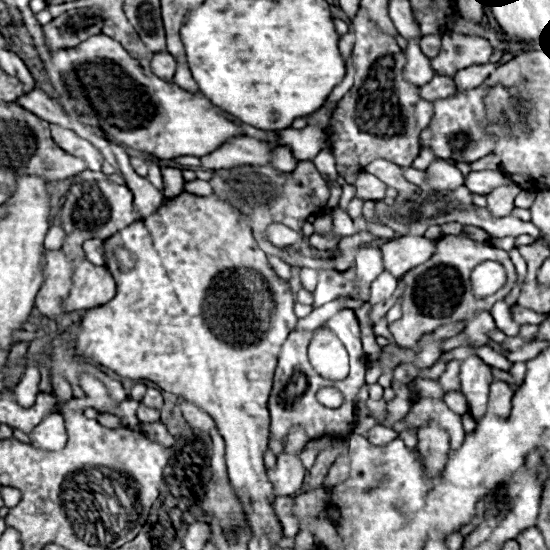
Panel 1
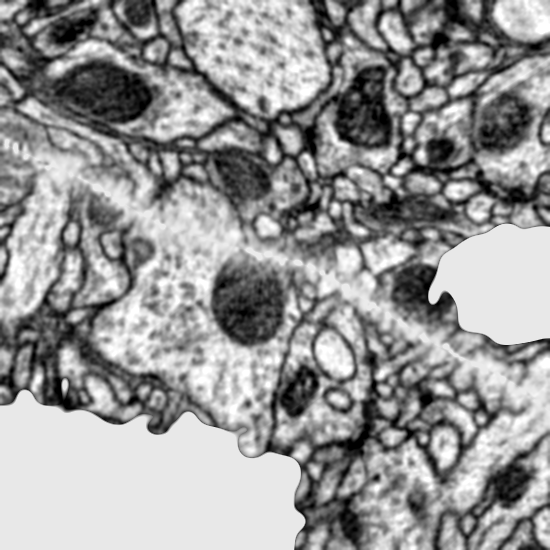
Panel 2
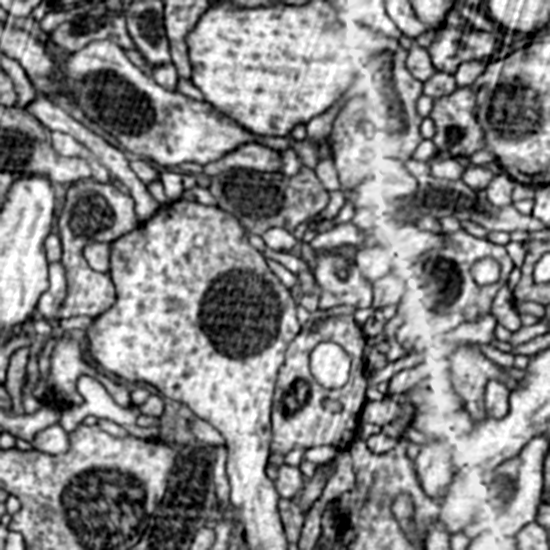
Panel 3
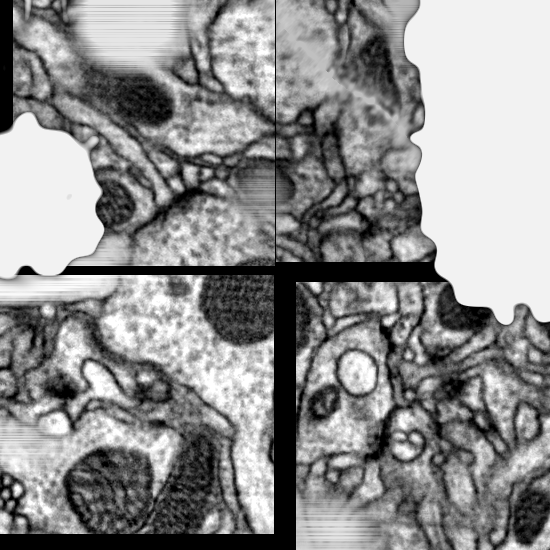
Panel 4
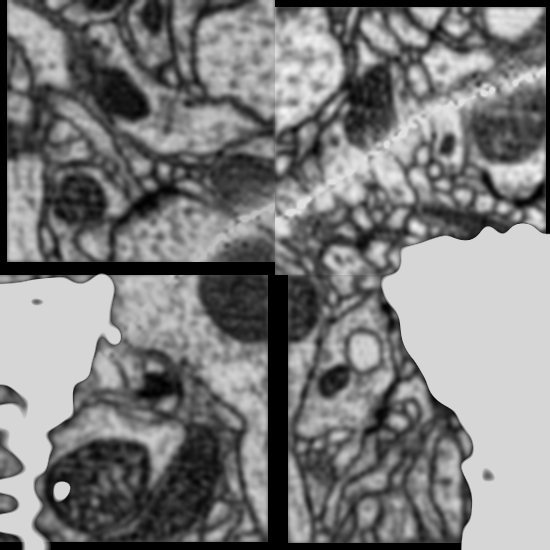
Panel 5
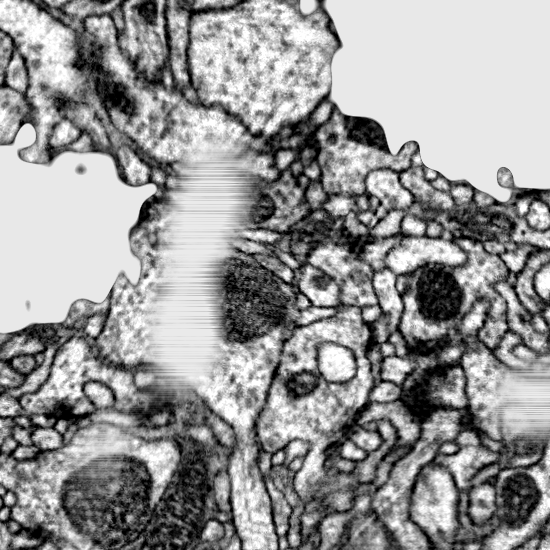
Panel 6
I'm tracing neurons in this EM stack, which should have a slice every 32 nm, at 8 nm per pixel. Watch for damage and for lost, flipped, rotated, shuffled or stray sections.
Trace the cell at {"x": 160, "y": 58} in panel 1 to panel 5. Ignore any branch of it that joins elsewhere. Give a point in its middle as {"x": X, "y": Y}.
{"x": 170, "y": 75}

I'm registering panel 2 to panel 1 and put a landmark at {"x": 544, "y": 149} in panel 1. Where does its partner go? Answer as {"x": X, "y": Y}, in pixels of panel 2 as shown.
{"x": 527, "y": 158}

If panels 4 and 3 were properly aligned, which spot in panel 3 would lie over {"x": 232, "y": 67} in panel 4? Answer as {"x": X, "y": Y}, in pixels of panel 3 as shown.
{"x": 212, "y": 75}

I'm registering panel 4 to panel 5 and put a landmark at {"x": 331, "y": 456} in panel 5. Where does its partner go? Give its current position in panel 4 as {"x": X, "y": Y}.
{"x": 332, "y": 483}

